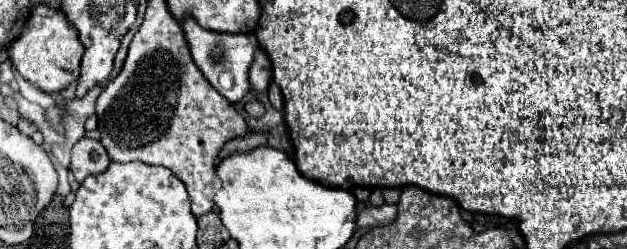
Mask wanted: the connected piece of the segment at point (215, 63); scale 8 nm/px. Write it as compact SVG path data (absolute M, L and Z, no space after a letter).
M182 21L184 37L190 45L190 53L202 75L210 81L210 85L226 97L230 103L240 101L248 91L250 83L246 81L246 73L250 69L250 61L254 59L254 51L258 41L254 35L226 35L226 33L206 33L196 21Z

